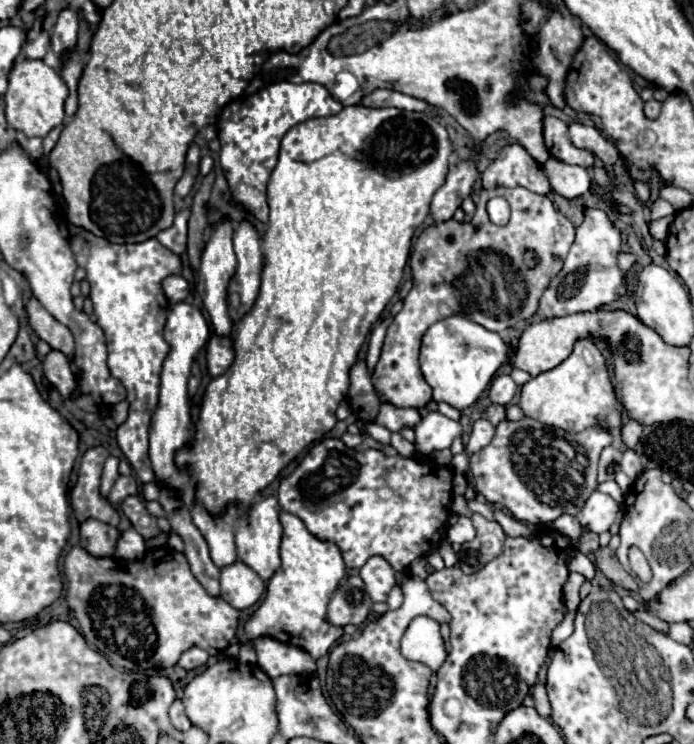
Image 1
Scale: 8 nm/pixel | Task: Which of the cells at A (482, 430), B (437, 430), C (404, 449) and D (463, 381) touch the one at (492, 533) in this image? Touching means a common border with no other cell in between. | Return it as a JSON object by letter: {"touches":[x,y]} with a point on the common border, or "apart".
{"A":"apart","B":"apart","C":"apart","D":"apart"}

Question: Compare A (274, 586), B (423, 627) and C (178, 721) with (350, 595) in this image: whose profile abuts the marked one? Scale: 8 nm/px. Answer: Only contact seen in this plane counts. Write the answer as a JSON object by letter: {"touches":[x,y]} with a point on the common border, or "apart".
{"A":{"touches":[328,604]},"B":"apart","C":"apart"}

